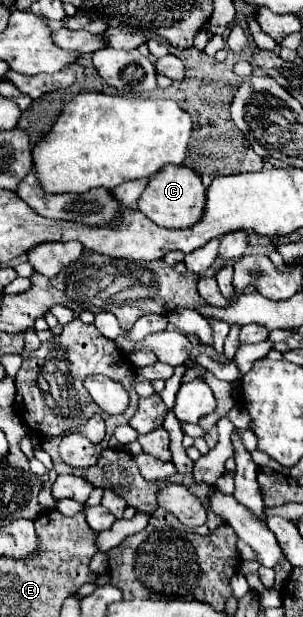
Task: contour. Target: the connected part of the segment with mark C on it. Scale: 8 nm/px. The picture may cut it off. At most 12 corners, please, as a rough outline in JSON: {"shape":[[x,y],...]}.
{"shape":[[184,165],[156,173],[138,209],[160,227],[196,225],[206,187]]}

